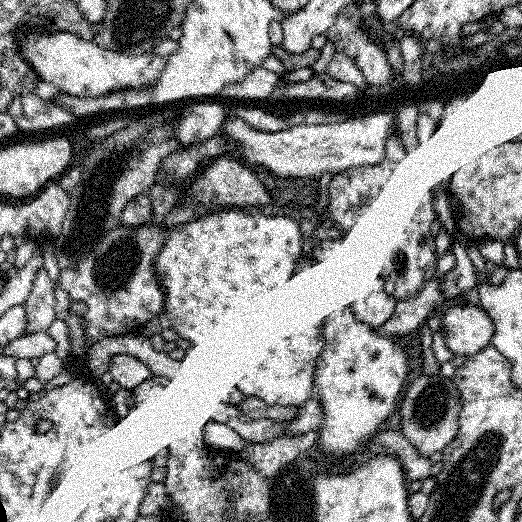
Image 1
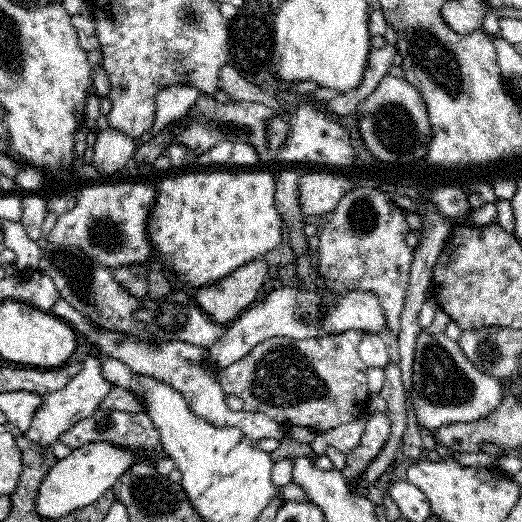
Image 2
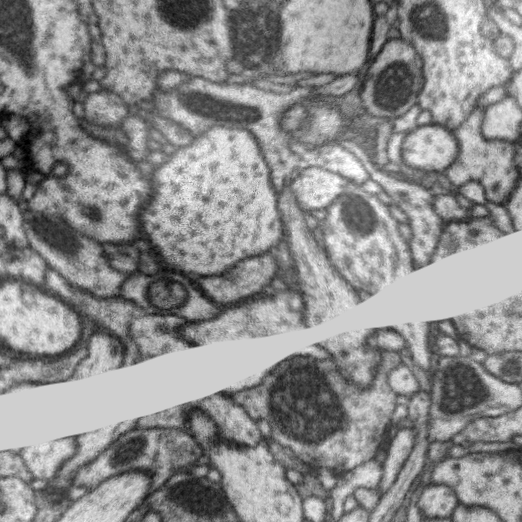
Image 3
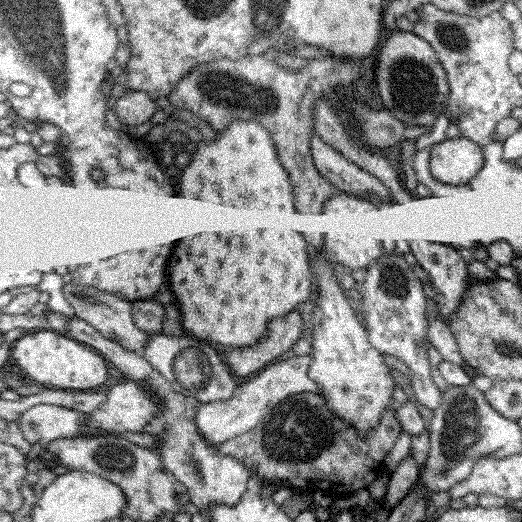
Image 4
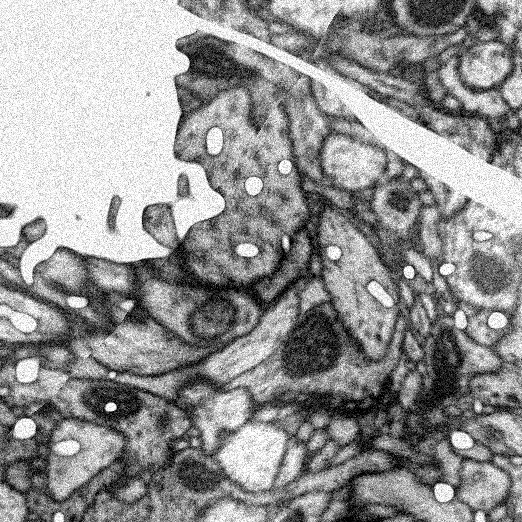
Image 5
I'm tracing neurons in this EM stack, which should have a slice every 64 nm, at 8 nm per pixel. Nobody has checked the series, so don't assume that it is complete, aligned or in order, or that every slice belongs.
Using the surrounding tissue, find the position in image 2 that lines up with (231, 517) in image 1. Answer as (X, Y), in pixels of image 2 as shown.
(178, 12)

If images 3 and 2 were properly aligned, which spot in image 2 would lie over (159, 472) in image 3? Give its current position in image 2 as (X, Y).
(129, 461)

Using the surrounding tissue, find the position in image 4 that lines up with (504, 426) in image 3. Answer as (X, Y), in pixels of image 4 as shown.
(510, 476)

